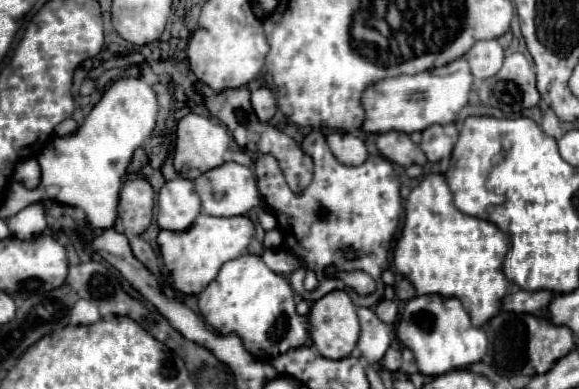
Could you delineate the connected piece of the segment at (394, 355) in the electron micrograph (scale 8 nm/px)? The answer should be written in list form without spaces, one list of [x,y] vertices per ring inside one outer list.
[[[390,348],[384,358],[382,358],[382,366],[390,372],[396,372],[400,370],[400,364],[402,364],[402,354],[400,354],[400,348]]]

